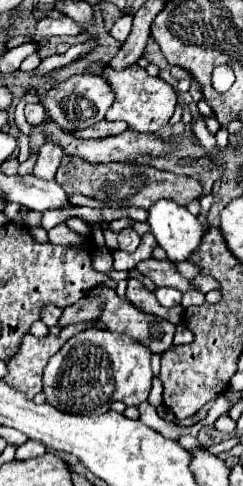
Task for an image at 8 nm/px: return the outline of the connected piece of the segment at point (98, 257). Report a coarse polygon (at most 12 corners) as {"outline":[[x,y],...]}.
{"outline":[[93,251],[92,266],[116,282],[129,279],[128,271],[113,269],[111,253]]}

